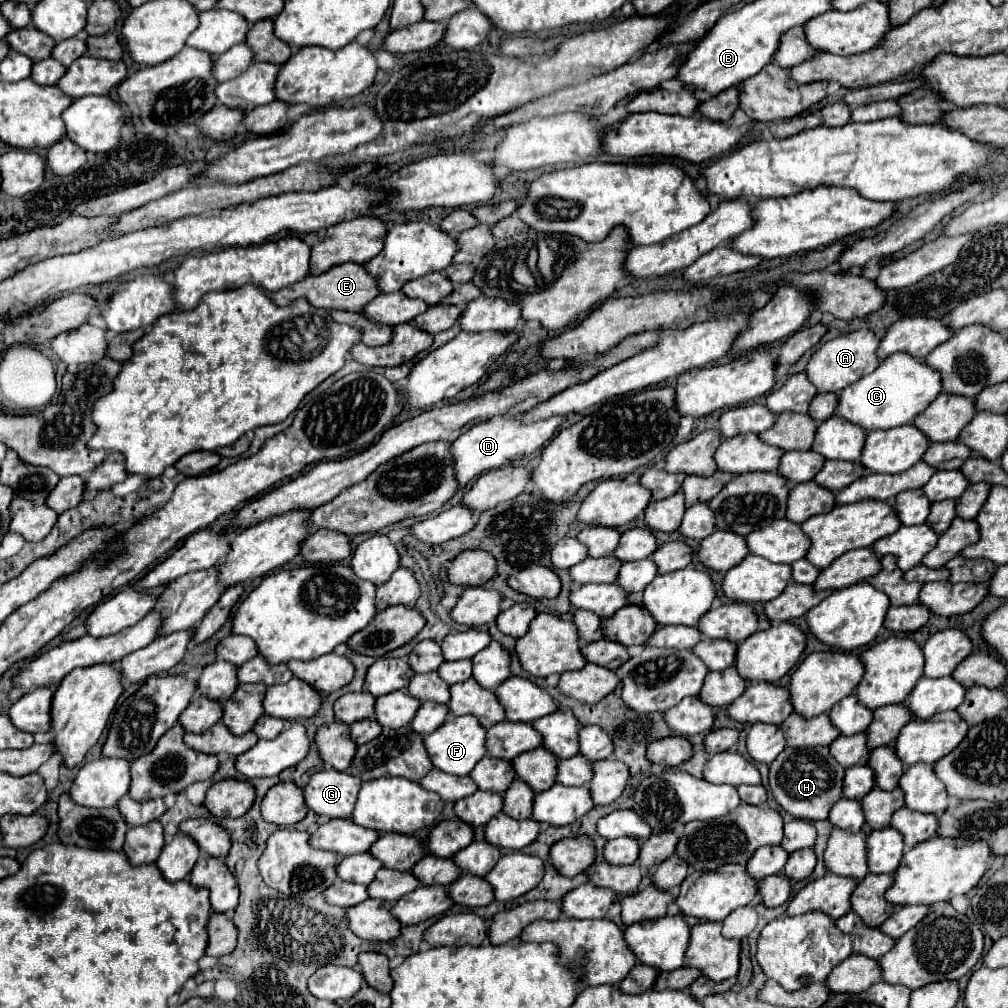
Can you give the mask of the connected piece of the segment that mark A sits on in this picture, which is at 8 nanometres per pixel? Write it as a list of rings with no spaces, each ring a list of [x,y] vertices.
[[[862,328],[862,330],[856,330],[856,332],[850,332],[850,334],[844,334],[844,336],[838,336],[834,340],[828,340],[808,362],[806,366],[806,374],[810,378],[810,382],[818,388],[818,392],[834,392],[834,394],[840,394],[846,386],[854,384],[856,380],[860,380],[862,376],[874,372],[878,368],[878,356],[876,356],[876,350],[878,350],[878,344],[880,344],[880,338],[868,330],[868,328]]]

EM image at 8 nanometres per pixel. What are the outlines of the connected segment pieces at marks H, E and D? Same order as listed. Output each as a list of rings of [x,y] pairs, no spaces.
[[[828,746],[814,748],[786,748],[770,764],[770,788],[776,802],[794,818],[824,820],[830,808],[842,798],[842,780],[846,768],[830,756]]]
[[[338,264],[334,268],[330,268],[328,272],[320,274],[320,276],[312,276],[308,274],[304,280],[300,280],[298,284],[290,286],[294,290],[296,296],[306,298],[310,304],[314,304],[316,308],[336,308],[336,310],[348,310],[348,312],[358,312],[362,310],[370,300],[374,300],[374,296],[380,294],[378,290],[378,282],[376,278],[372,278],[362,264]]]
[[[522,414],[518,416],[494,416],[496,420],[486,420],[486,424],[478,424],[466,434],[462,434],[452,444],[452,456],[456,466],[456,478],[460,486],[466,486],[474,476],[480,476],[482,472],[496,470],[502,466],[508,466],[514,460],[520,460],[544,444],[552,440],[552,436],[560,430],[560,426],[568,420],[568,416],[552,416],[546,420],[522,424]]]

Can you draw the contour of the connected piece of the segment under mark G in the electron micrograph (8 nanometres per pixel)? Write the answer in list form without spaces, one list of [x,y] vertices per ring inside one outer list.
[[[326,768],[314,772],[304,788],[304,798],[310,810],[328,818],[350,818],[362,780],[348,772]]]

